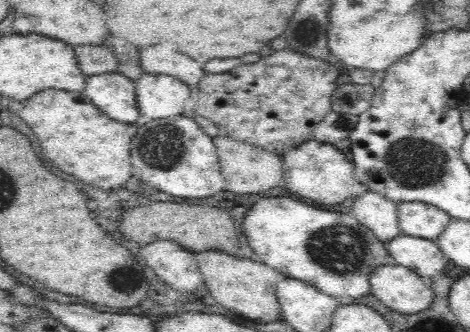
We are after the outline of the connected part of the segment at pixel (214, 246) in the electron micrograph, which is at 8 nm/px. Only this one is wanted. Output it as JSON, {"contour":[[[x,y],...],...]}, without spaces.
{"contour":[[[153,201],[147,207],[135,207],[135,209],[125,211],[119,223],[119,231],[127,239],[137,241],[139,246],[169,240],[193,253],[220,251],[232,256],[240,255],[239,241],[233,221],[225,211],[227,210],[207,207],[207,205],[197,207],[197,205],[177,205],[177,203]]]}

